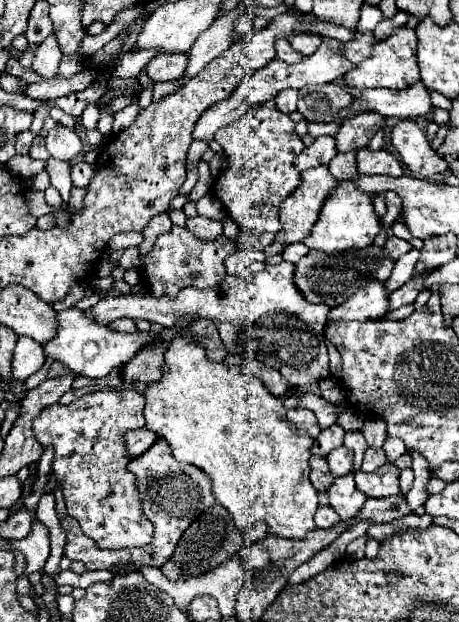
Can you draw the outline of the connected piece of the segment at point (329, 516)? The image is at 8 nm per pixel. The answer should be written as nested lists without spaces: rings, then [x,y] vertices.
[[[320,506],[316,512],[316,526],[318,528],[328,528],[328,526],[336,526],[340,522],[338,514],[330,508],[330,506]]]

